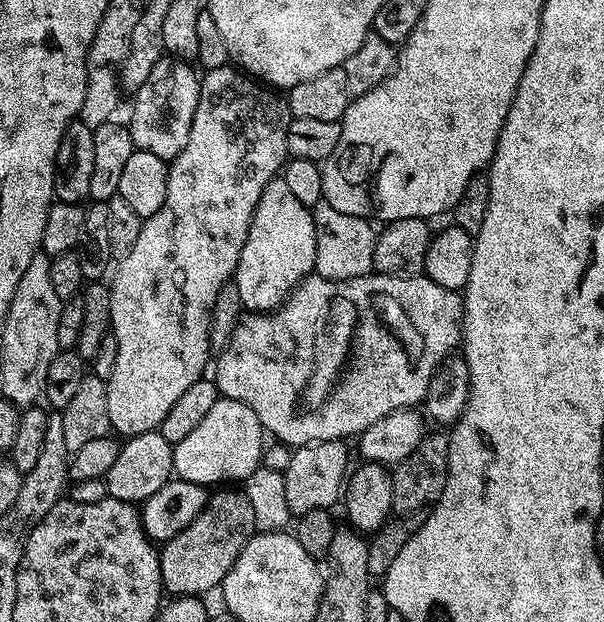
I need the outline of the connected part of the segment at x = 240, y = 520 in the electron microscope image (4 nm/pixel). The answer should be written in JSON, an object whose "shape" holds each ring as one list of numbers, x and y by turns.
{"shape":[[223,487,212,492,207,498,207,506,173,539,169,539,159,555,163,588,176,597,199,597,210,589,218,590,229,567,237,563,237,555,245,547,247,540,256,532,253,519,253,503,249,503,246,492,239,493,235,487]]}

